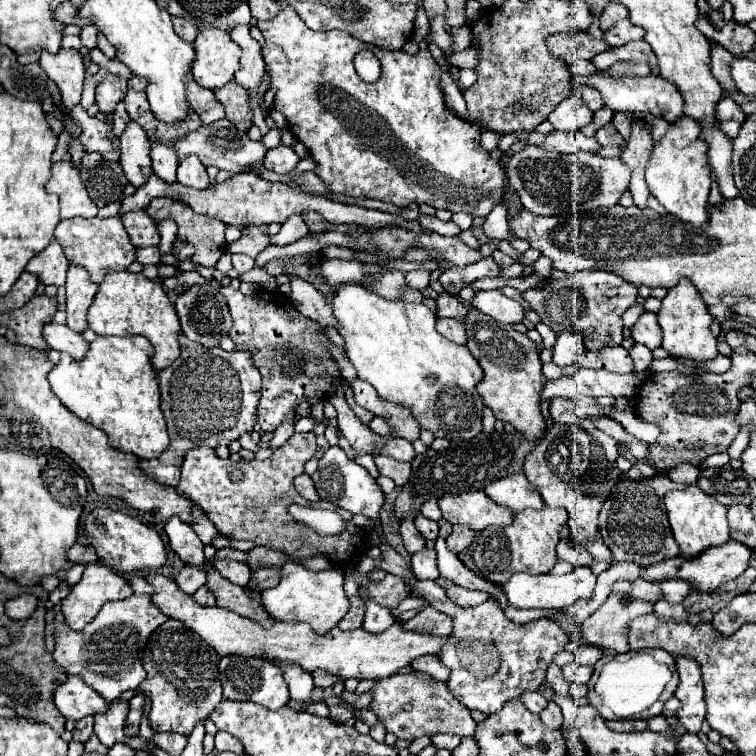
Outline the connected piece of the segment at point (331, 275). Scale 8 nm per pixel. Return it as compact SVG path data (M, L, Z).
M327 259L321 267L321 273L331 285L339 285L339 283L357 283L357 281L361 281L365 277L361 269L363 267L357 261Z

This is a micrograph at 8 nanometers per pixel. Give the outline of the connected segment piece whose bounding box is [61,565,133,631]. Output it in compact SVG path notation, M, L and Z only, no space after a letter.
M87 565L81 581L61 601L65 621L71 629L81 631L107 601L127 599L133 595L129 581L105 565Z

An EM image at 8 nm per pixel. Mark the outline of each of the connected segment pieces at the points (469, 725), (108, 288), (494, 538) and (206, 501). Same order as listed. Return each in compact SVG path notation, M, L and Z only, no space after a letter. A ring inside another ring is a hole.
M419 671L397 673L387 679L381 679L373 687L373 693L375 699L369 705L371 711L381 721L385 721L387 731L395 733L399 739L417 739L421 735L435 735L435 733L451 733L467 737L473 735L477 727L477 723L471 717L471 711L451 695L447 683L441 683ZM403 705L411 705L411 711L405 711Z
M129 271L109 273L99 285L95 301L89 307L87 321L89 321L89 329L93 329L101 337L109 337L109 335L147 337L151 345L155 347L155 355L151 363L157 371L169 367L181 353L181 347L177 341L181 333L181 325L175 313L175 305L171 297L163 291L161 283L147 279L143 273L129 273Z
M523 509L515 513L515 519L509 527L487 527L479 533L477 545L473 551L473 559L485 579L491 583L505 583L509 575L521 571L521 573L549 573L557 559L555 547L559 543L559 531L567 523L567 511L565 509Z
M295 433L293 437L287 439L287 443L279 449L273 451L273 455L265 461L239 461L233 463L231 459L219 459L213 449L209 447L195 447L187 453L183 467L181 467L181 481L177 485L179 493L185 493L191 501L195 501L207 517L215 523L215 527L229 539L247 539L263 547L271 547L277 551L283 551L291 555L293 559L307 559L315 555L325 555L333 561L343 561L347 563L351 553L357 549L363 549L363 535L361 529L351 523L351 513L333 507L341 519L345 521L347 529L343 537L321 537L313 533L313 529L299 525L291 515L289 515L289 505L291 503L301 503L301 505L317 505L307 499L303 499L295 485L293 479L303 473L305 463L315 455L317 443L315 443L315 433ZM231 471L241 471L243 479L241 481L231 481Z

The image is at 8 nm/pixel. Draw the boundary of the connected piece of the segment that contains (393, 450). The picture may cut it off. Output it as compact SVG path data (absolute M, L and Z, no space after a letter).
M391 438L387 440L386 444L381 448L380 454L393 457L398 461L411 462L416 453L412 444L409 441L404 441L401 438Z

